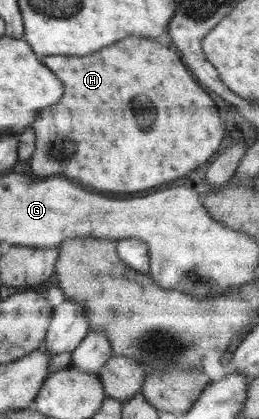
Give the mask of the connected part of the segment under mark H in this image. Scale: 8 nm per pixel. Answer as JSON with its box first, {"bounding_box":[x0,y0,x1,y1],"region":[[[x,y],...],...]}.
{"bounding_box":[30,36,223,192],"region":[[[129,36],[125,40],[119,40],[91,56],[63,56],[53,55],[46,56],[41,62],[55,72],[55,76],[63,82],[65,86],[65,94],[59,100],[59,104],[47,108],[41,112],[41,116],[35,120],[33,130],[37,136],[35,142],[35,152],[30,158],[30,165],[35,176],[69,176],[69,178],[77,178],[83,184],[89,184],[97,190],[115,190],[115,192],[139,192],[139,190],[149,190],[153,186],[177,180],[181,176],[185,176],[187,172],[195,170],[197,166],[205,164],[221,146],[223,140],[223,128],[221,128],[221,120],[215,108],[215,102],[209,98],[209,94],[205,90],[201,90],[197,86],[197,82],[191,78],[191,74],[187,72],[187,68],[179,62],[177,54],[171,48],[163,48],[161,44],[157,44],[155,40],[149,38],[141,38],[141,36]]]}

